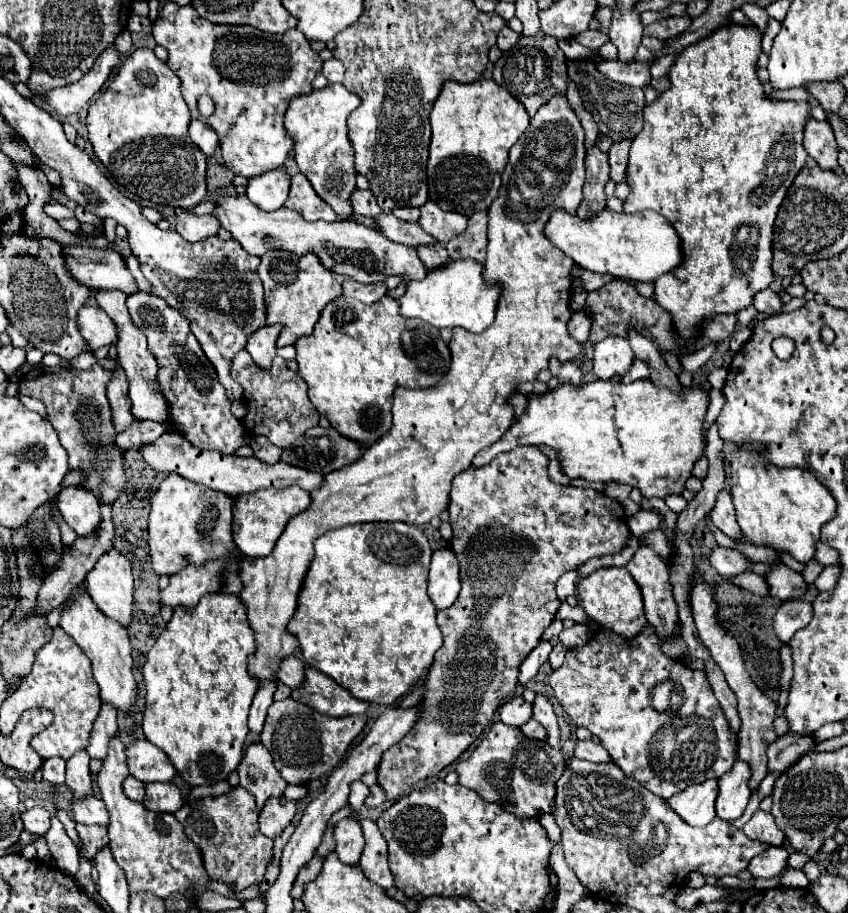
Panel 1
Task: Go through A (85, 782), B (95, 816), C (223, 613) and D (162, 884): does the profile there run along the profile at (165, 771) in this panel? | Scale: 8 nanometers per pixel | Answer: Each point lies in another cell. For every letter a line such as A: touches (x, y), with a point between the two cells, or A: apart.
A: apart
B: apart
C: touches (164, 753)
D: touches (126, 762)

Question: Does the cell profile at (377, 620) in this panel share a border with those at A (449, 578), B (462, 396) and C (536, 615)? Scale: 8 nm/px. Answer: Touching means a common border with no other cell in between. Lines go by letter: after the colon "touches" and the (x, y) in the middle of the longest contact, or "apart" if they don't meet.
A: touches (426, 583)
B: touches (313, 557)
C: touches (440, 646)

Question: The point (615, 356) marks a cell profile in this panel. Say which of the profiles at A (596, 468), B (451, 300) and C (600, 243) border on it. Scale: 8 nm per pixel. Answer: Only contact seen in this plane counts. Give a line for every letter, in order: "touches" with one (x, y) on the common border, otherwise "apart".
A: touches (608, 378)
B: apart
C: apart

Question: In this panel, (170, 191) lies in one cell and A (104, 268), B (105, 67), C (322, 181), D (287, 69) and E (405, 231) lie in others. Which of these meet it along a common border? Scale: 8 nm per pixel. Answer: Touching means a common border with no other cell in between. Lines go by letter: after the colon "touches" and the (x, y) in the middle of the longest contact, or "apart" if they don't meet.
A: apart
B: touches (94, 97)
C: apart
D: touches (180, 88)
E: apart

